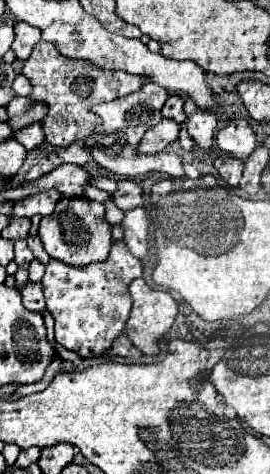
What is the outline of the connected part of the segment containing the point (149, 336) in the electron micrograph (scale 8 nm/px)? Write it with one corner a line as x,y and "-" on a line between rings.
135,279
129,285
129,291
131,291
131,299
133,299
133,311
131,311
125,333
133,341
133,345
139,351
143,351
145,355
159,355
159,341
163,339
165,333
169,333
169,329
173,327
173,321
179,313
177,301
167,291
151,289
143,279

